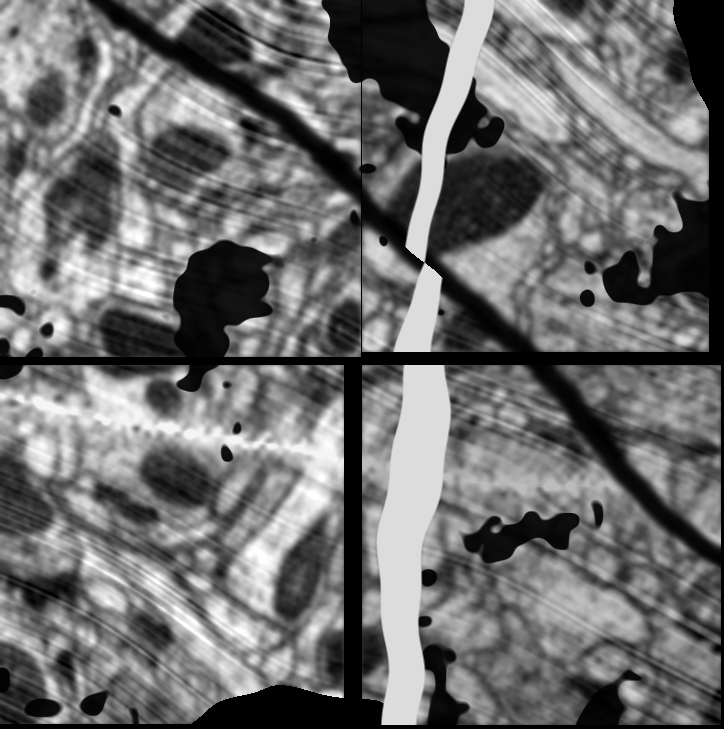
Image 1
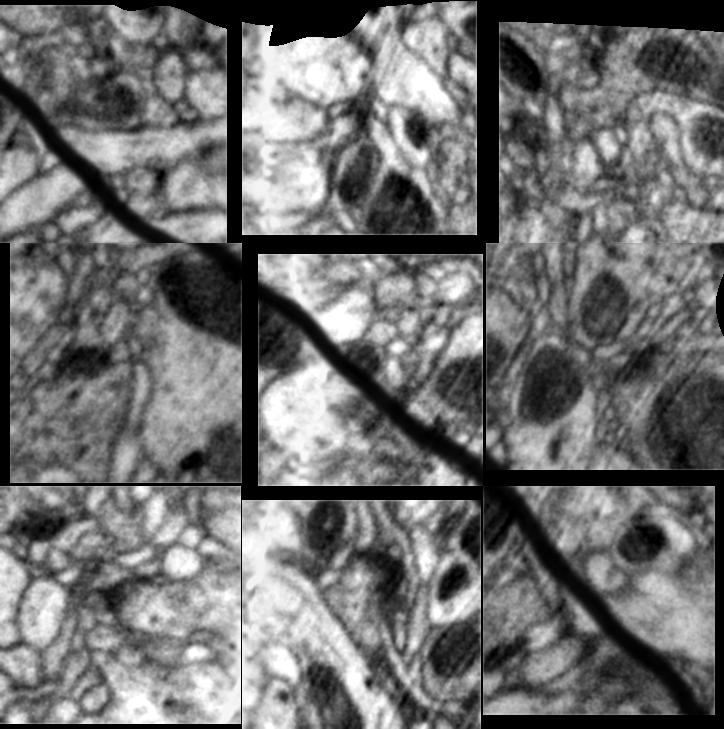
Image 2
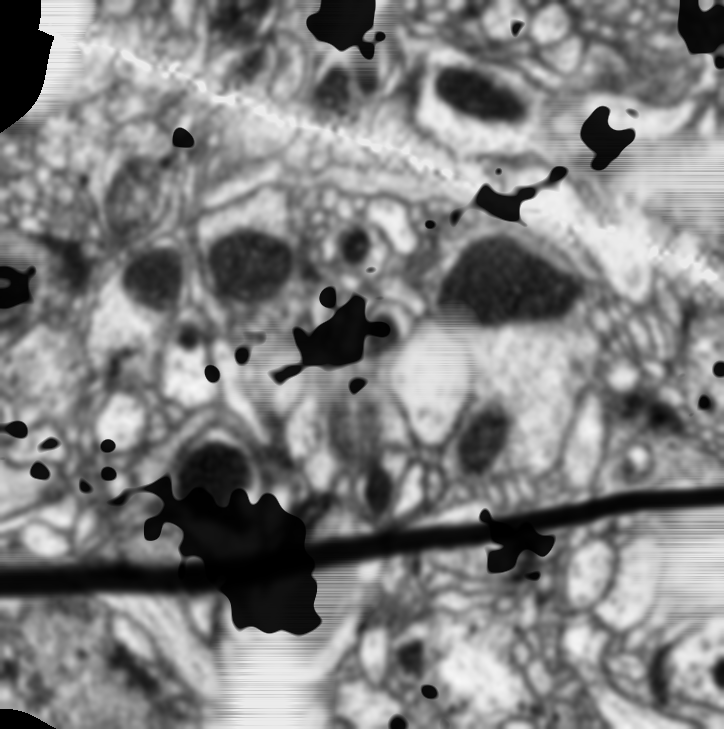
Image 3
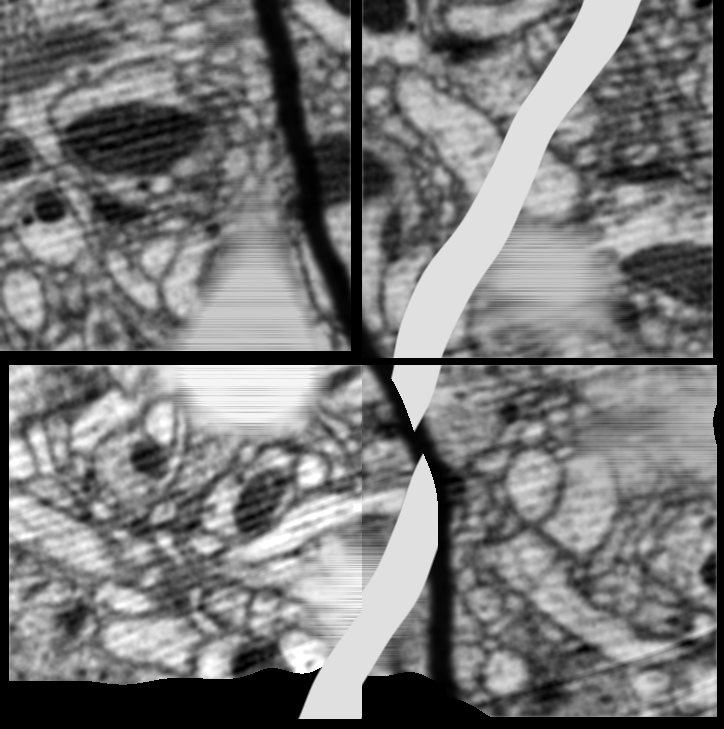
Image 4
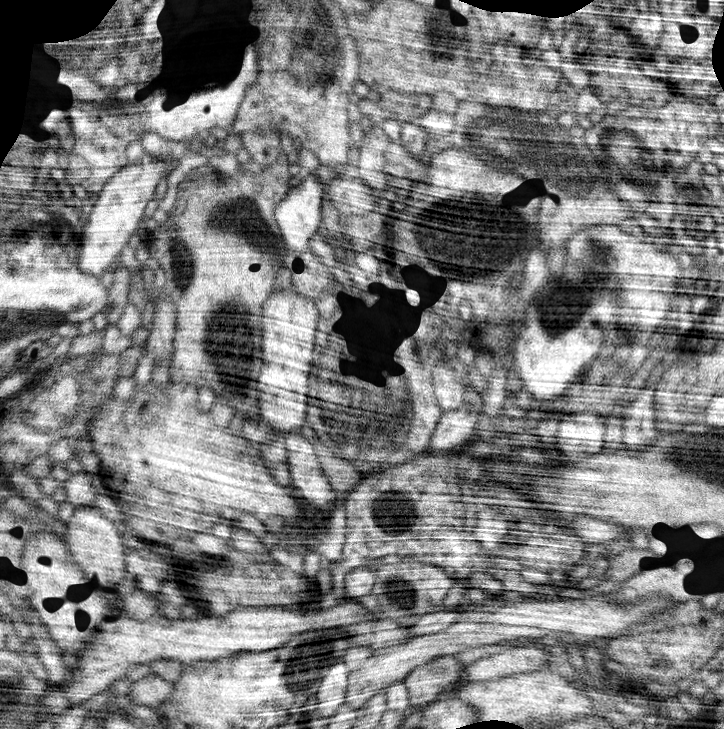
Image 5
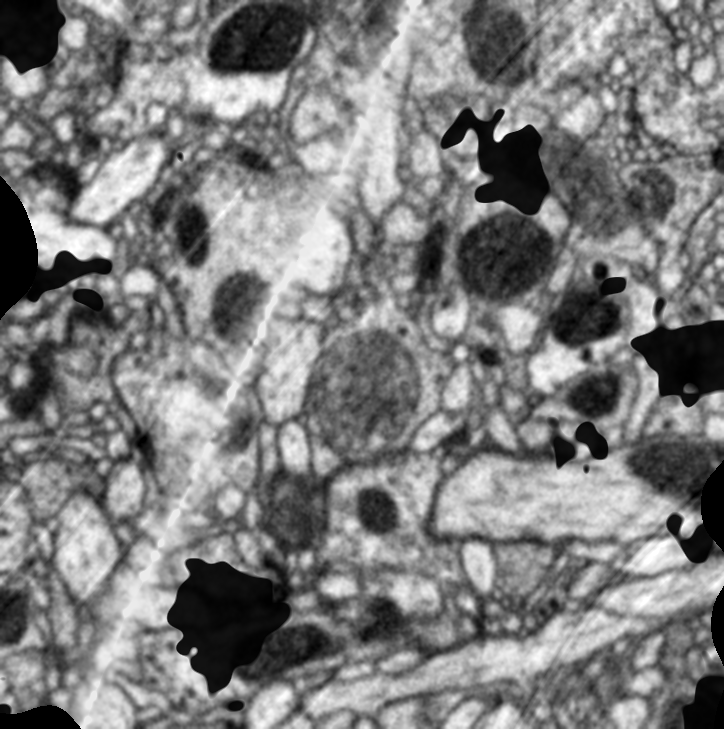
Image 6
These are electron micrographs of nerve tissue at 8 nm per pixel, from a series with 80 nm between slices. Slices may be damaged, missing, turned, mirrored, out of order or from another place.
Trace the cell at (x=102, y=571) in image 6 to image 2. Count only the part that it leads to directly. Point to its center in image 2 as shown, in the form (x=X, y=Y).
(x=0, y=575)

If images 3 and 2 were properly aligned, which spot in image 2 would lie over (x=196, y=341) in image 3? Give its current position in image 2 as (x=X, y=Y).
(x=493, y=439)

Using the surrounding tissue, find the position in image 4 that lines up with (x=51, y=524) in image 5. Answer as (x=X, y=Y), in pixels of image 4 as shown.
(x=578, y=457)

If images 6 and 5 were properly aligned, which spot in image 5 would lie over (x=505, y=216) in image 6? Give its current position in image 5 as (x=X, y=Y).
(x=459, y=196)

